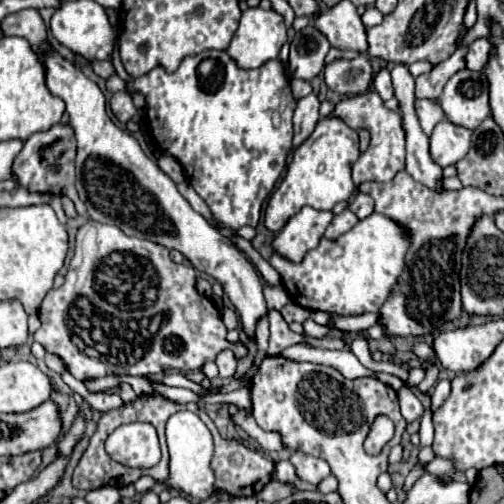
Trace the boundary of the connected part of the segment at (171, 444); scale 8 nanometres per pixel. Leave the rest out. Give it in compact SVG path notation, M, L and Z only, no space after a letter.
M181 410L175 412L166 423L166 442L169 450L169 476L165 482L167 488L181 490L193 498L205 500L211 494L219 494L221 498L229 498L227 492L213 488L213 470L211 470L211 459L214 454L214 444L211 432L201 422L201 418L195 412Z

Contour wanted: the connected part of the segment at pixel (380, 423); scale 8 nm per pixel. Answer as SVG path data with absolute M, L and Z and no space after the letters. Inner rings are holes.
M379 416L373 426L371 426L371 434L367 436L365 442L365 450L367 454L379 454L381 448L393 438L393 422L389 418Z

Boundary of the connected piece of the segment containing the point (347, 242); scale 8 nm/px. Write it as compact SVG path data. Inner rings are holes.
M373 212L335 240L323 236L319 246L311 250L301 264L291 264L273 254L271 266L277 268L283 288L299 306L335 314L361 314L377 312L379 306L383 306L393 284L397 282L399 270L403 270L405 252L407 236L403 230L399 230L399 226L395 226L389 218Z

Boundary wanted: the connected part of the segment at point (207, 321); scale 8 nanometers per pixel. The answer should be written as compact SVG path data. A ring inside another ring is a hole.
M87 220L77 232L75 256L71 260L65 284L49 290L39 308L41 328L35 332L35 340L43 344L47 352L63 358L69 374L75 378L103 378L109 374L161 376L165 370L195 372L203 368L205 362L215 360L225 348L233 350L235 358L241 360L247 356L247 346L241 340L229 342L225 338L227 328L221 320L219 308L211 298L205 298L195 290L195 280L195 268L189 264L173 264L167 248L155 242L125 236L117 226ZM75 334L87 334L93 340L93 348L101 356L87 356L83 350L85 342L77 340Z

